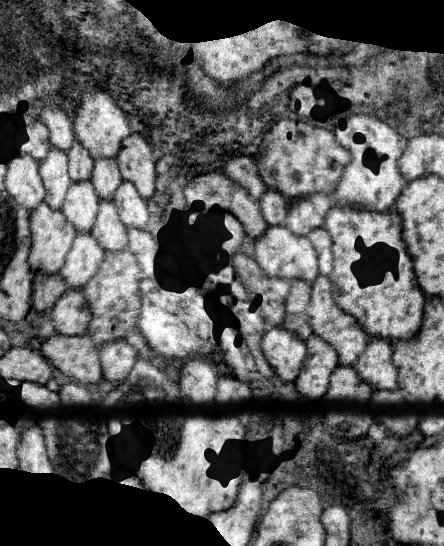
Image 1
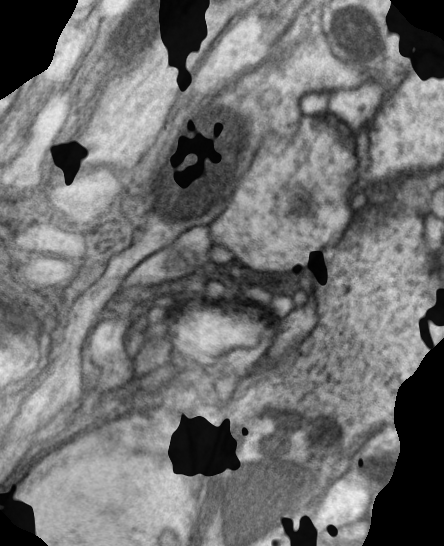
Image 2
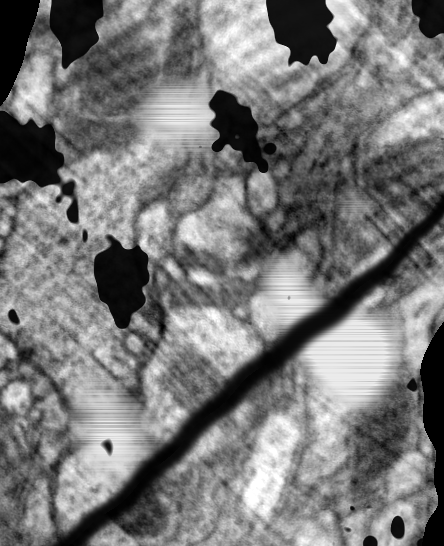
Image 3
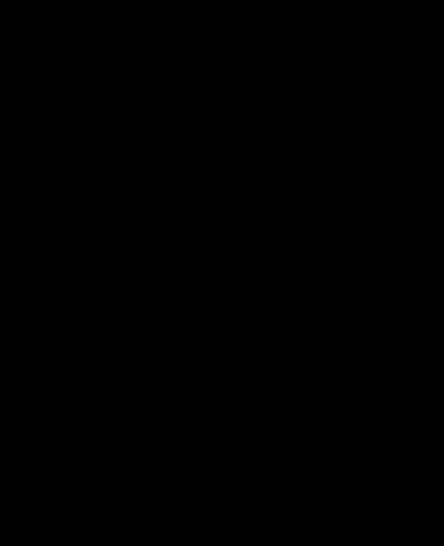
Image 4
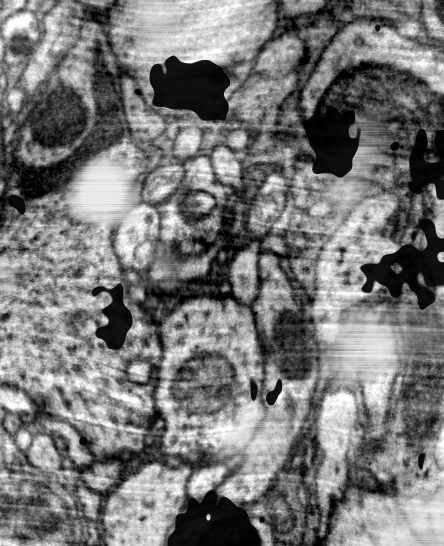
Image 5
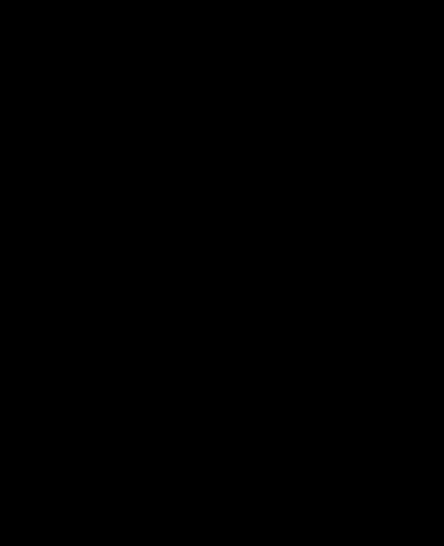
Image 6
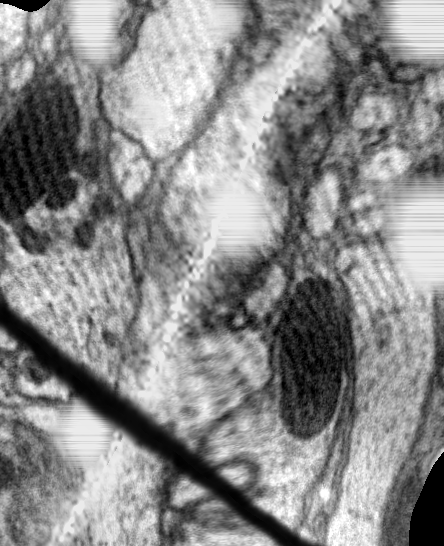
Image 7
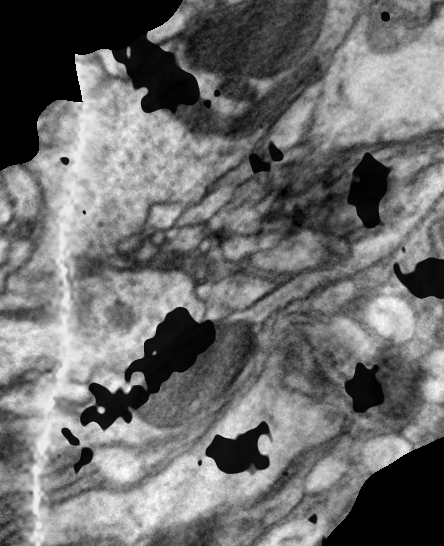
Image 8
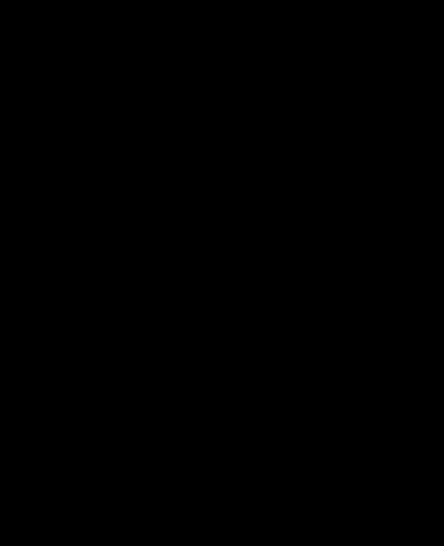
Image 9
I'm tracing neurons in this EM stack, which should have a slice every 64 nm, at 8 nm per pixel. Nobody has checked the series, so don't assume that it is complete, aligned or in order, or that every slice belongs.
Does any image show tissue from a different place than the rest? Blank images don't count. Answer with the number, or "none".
1

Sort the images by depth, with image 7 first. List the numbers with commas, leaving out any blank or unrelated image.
7, 8, 2, 3, 5

